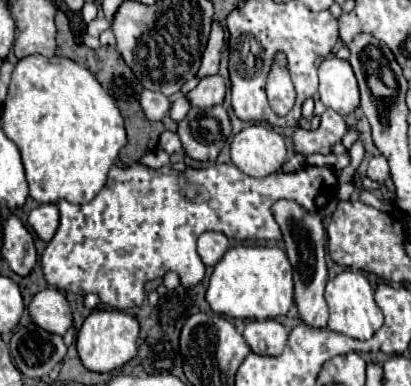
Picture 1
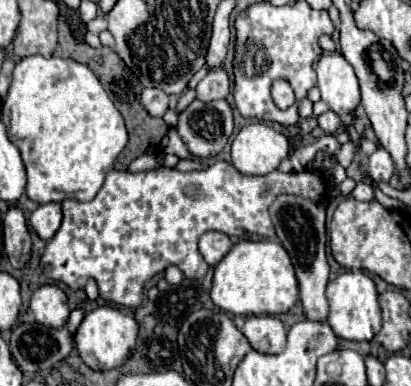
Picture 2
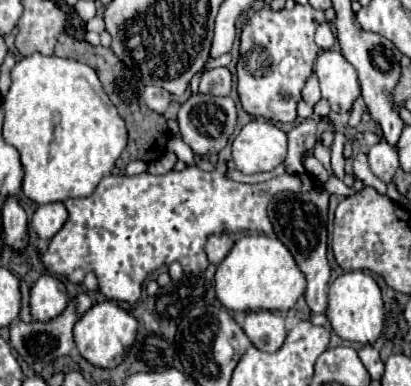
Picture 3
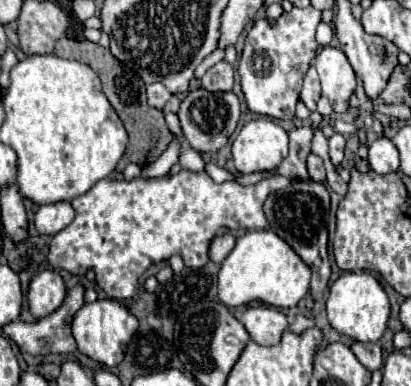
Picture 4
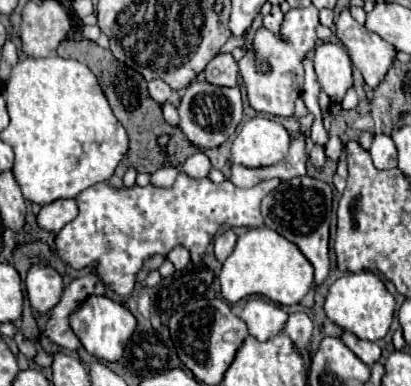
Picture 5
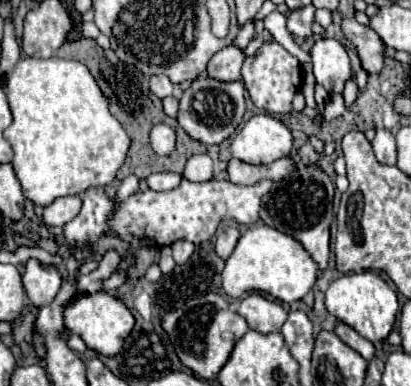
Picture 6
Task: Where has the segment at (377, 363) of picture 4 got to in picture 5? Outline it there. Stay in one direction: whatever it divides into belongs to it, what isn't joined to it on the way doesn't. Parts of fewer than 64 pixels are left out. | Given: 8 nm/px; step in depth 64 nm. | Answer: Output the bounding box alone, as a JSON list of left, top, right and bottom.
[340,332,380,366]

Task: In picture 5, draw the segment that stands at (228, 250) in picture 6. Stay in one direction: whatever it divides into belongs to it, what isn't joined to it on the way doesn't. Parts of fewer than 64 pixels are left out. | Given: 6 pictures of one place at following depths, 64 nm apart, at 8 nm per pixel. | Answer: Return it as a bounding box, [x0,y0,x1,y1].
[214,230,238,262]

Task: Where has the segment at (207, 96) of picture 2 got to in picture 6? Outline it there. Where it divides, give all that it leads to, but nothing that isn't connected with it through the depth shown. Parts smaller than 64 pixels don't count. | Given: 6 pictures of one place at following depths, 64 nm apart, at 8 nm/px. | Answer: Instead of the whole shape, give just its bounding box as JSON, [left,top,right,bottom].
[208,44,246,80]

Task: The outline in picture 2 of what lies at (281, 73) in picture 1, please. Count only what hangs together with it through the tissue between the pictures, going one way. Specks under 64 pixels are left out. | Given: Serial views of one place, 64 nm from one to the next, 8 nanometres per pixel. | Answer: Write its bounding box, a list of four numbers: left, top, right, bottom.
[272,80,294,108]

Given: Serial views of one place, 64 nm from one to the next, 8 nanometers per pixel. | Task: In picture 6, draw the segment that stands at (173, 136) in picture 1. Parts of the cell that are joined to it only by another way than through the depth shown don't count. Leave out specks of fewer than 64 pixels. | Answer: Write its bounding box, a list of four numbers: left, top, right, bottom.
[184,154,212,182]

